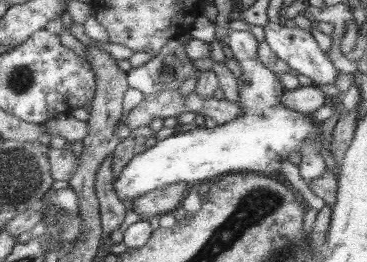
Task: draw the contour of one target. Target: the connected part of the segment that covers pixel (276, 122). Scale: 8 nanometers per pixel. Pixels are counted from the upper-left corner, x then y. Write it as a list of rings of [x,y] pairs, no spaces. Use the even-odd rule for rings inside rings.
[[[230,30],[224,41],[232,50],[234,59],[241,68],[241,77],[237,79],[239,92],[239,107],[242,108],[239,117],[229,123],[220,126],[208,124],[205,127],[197,127],[189,132],[175,133],[164,140],[157,141],[152,147],[136,154],[113,181],[113,189],[121,201],[127,199],[135,200],[147,195],[149,192],[157,191],[173,185],[177,182],[197,183],[213,182],[219,176],[230,173],[257,173],[259,175],[271,174],[280,171],[281,158],[285,158],[291,152],[300,152],[300,146],[305,141],[315,141],[315,148],[321,155],[322,128],[311,119],[311,114],[300,114],[281,105],[283,86],[277,80],[273,71],[267,69],[257,59],[257,39],[247,30]]]

